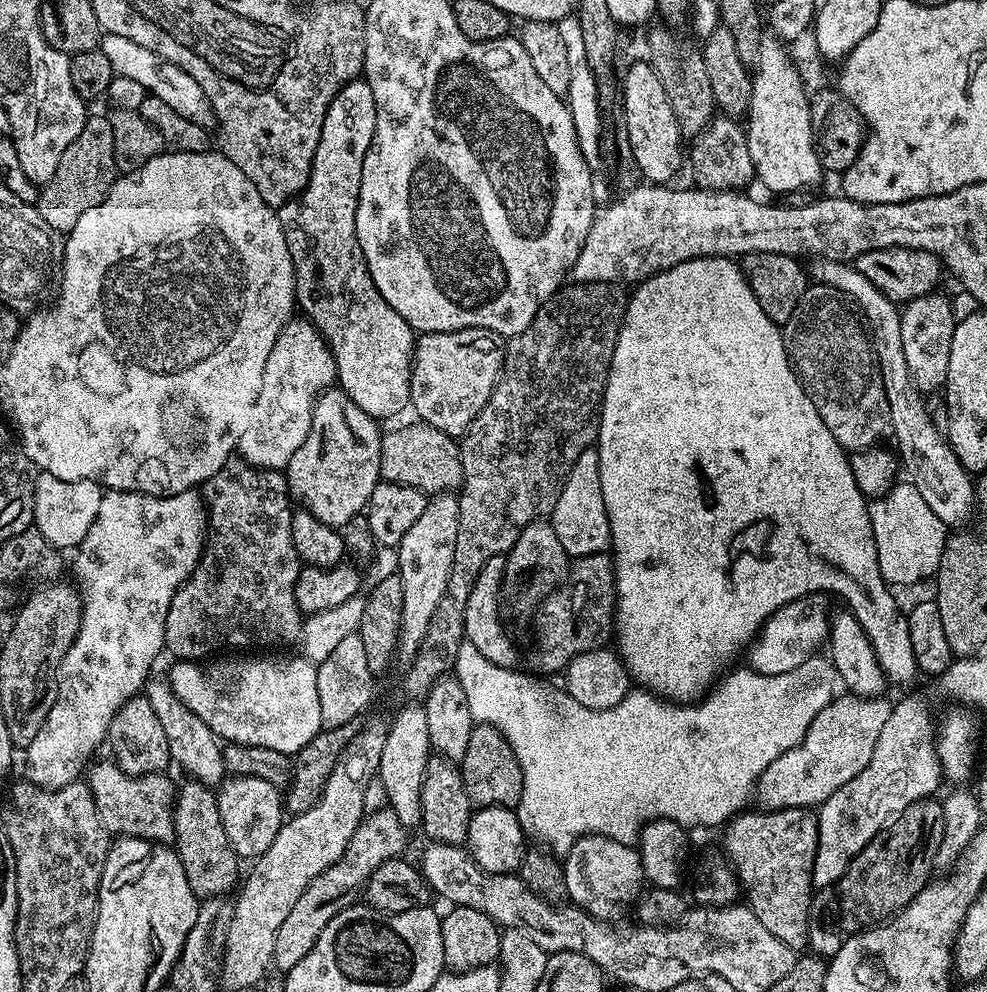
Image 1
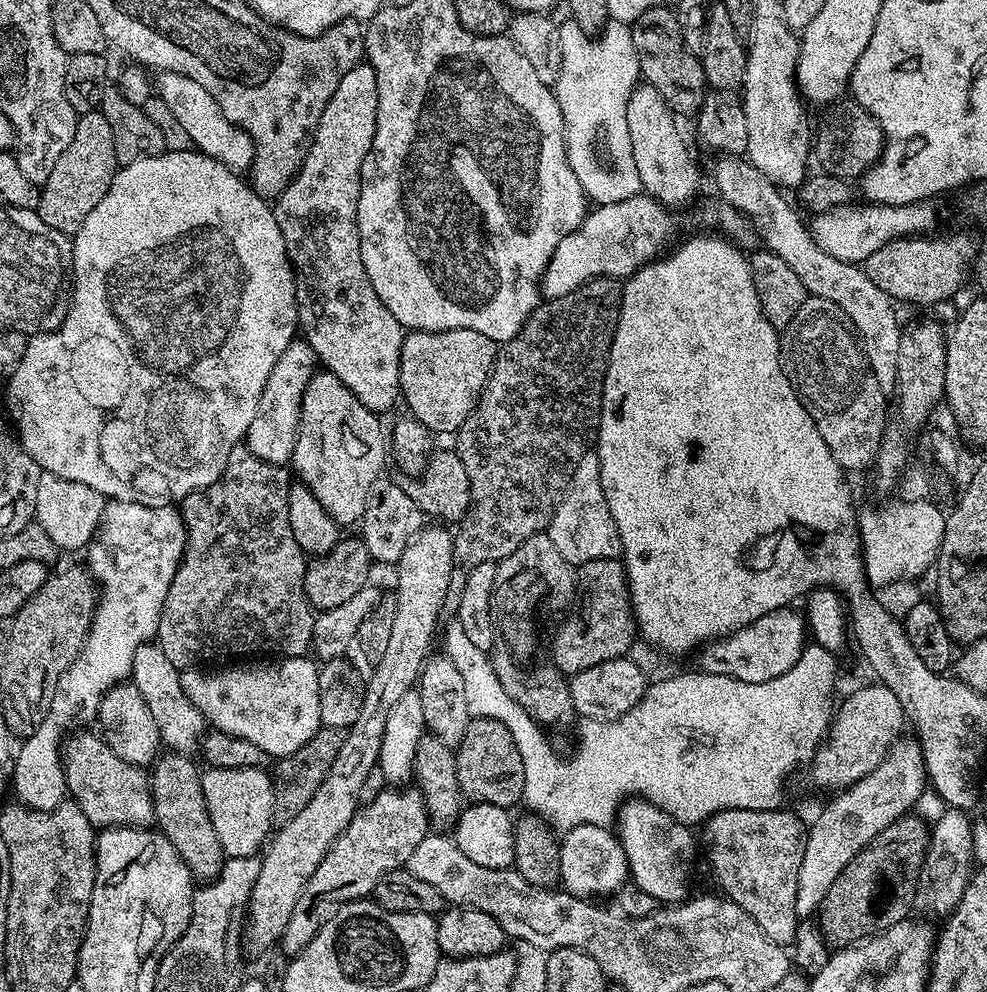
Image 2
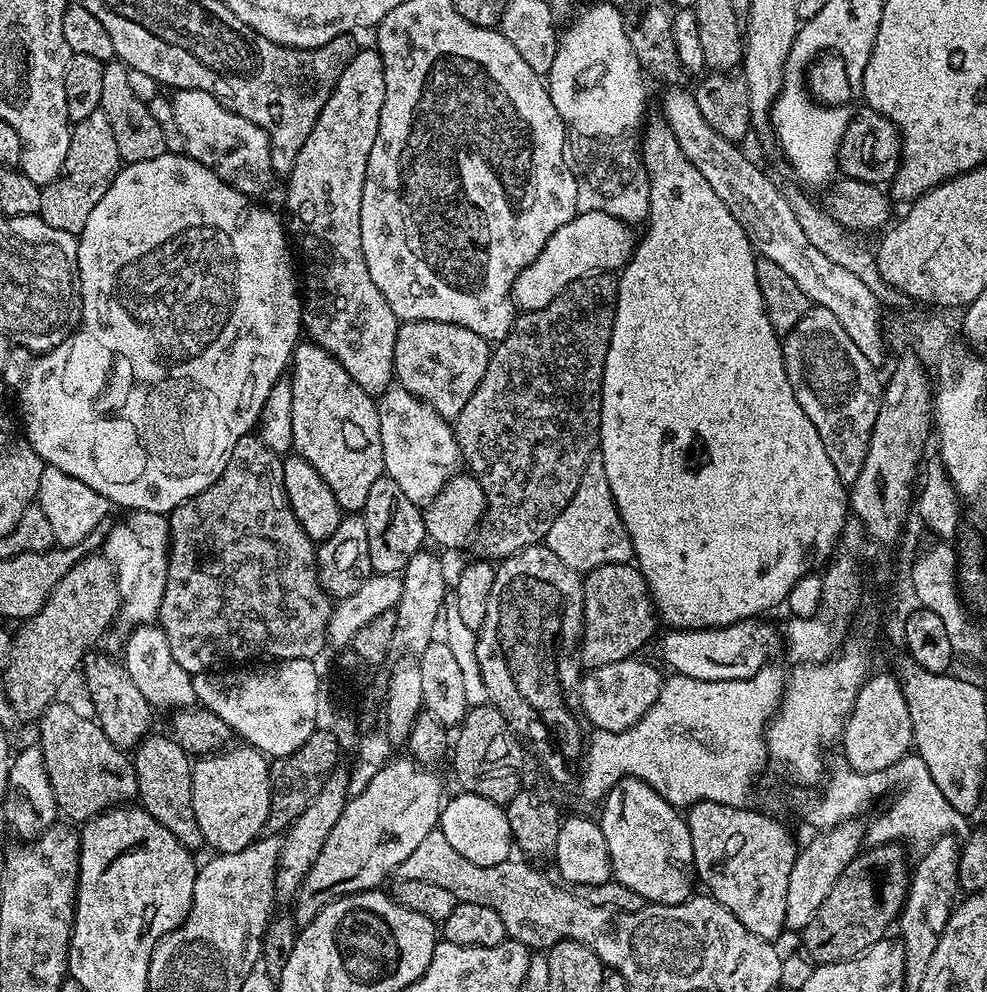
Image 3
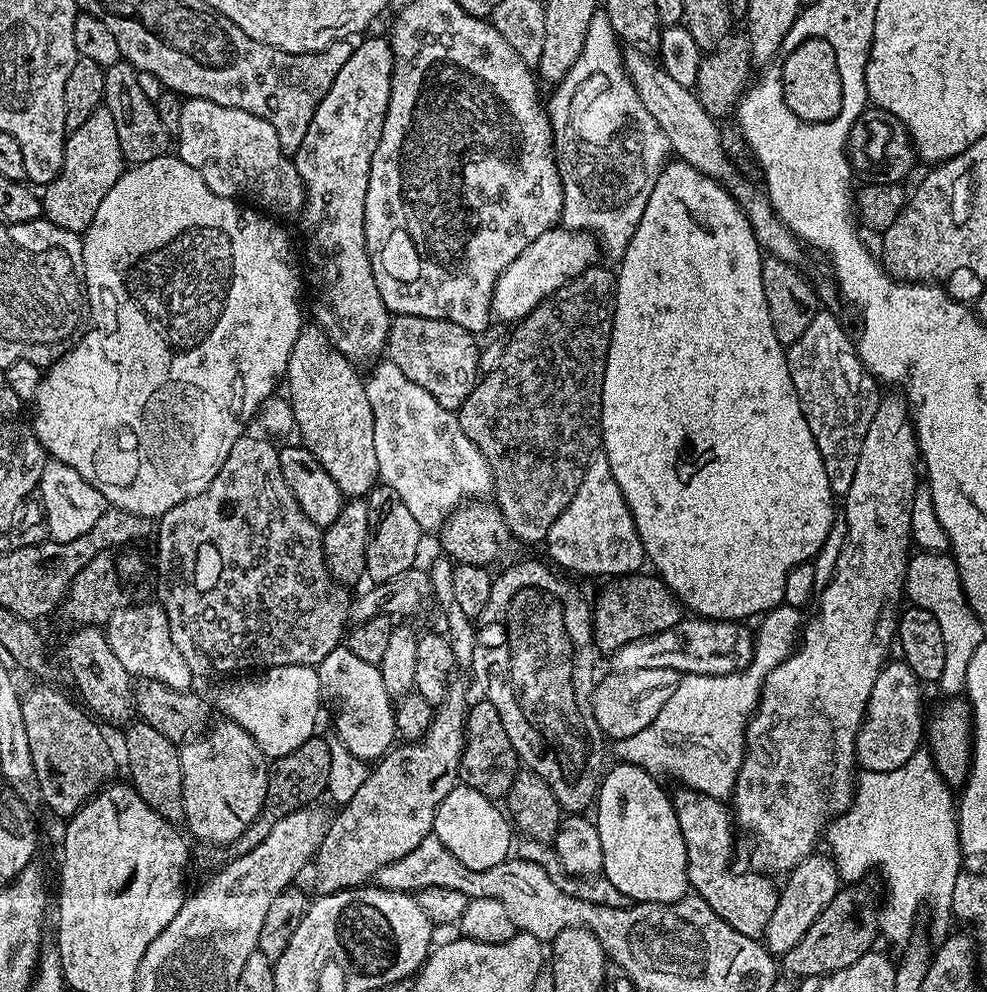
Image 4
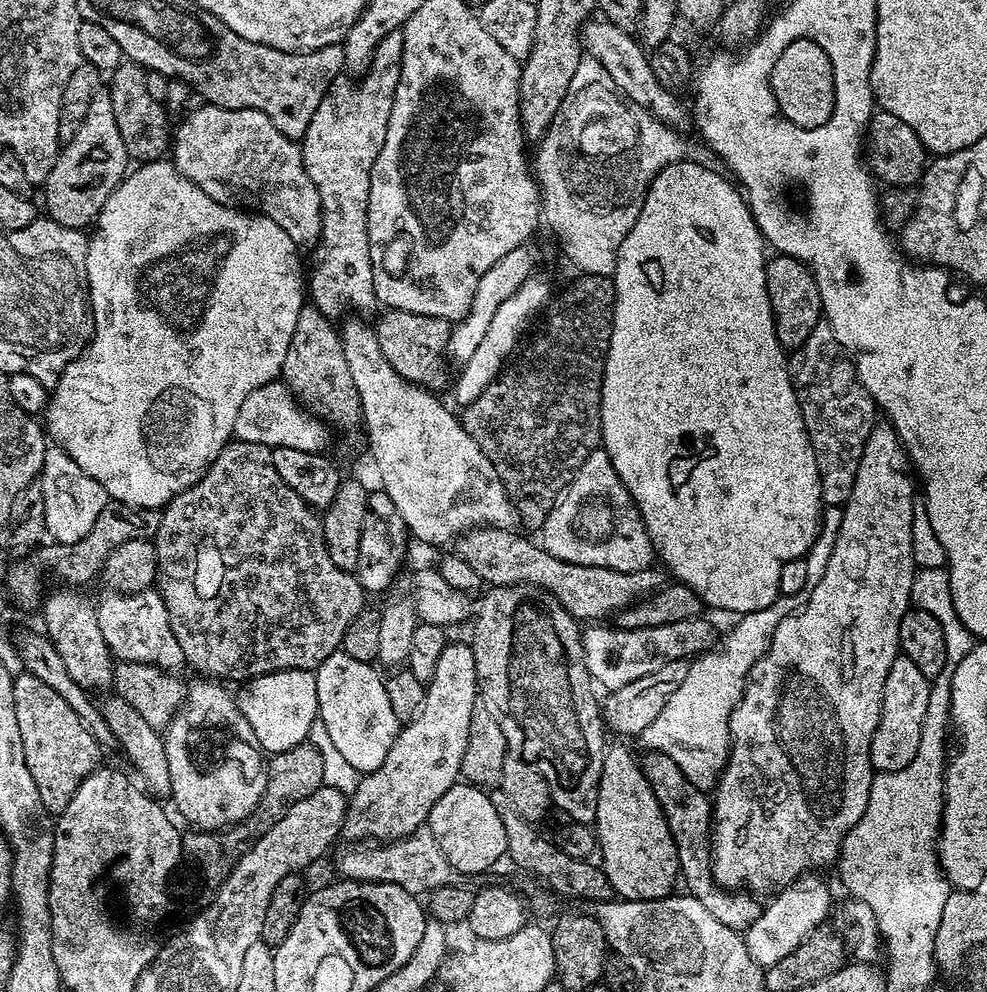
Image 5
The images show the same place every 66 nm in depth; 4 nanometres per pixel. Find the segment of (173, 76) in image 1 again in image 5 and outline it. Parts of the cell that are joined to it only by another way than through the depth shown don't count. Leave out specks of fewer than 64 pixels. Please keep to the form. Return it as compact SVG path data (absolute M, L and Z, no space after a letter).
M210 103L203 107L193 107L183 117L185 120L181 122L180 129L175 129L170 156L176 169L219 204L270 218L278 222L278 226L282 226L282 230L286 230L301 249L311 249L320 238L320 199L314 182L310 182L310 174L306 174L304 169L299 143L286 138L286 134L282 134L266 114L253 108L219 108Z

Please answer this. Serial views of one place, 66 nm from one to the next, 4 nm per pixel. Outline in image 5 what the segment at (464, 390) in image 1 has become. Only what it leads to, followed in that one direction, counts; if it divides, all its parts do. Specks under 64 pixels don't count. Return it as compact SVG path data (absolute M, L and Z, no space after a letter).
M397 308L385 311L383 314L385 316L380 321L375 321L374 329L378 338L378 346L382 350L386 362L390 362L390 366L394 366L394 370L403 380L413 384L433 386L432 384L442 383L444 380L444 356L446 360L446 353L450 348L449 321L426 314L410 314L406 310Z

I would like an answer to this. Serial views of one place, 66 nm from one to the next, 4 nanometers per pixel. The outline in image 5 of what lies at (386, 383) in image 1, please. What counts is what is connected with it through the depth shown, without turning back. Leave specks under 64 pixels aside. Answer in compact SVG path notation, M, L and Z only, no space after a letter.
M403 31L386 34L374 50L368 71L357 79L360 80L357 84L347 84L344 78L333 82L322 102L318 102L318 110L314 110L314 118L310 118L310 126L306 126L306 134L299 141L304 169L306 174L310 174L310 182L314 182L320 199L320 238L314 248L316 269L310 272L310 300L333 318L339 317L343 308L372 308L378 304L368 241L370 170L378 158L378 150L382 150L382 142L386 142L386 126L390 122L390 110L398 90L403 41Z

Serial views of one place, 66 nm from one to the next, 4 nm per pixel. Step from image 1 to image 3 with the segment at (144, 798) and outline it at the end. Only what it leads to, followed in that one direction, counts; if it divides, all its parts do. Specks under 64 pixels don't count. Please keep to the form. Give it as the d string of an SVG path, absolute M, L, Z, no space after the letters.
M60 703L49 704L38 721L41 740L39 743L42 745L46 774L54 790L54 802L59 815L63 819L65 816L64 820L68 822L72 822L70 820L87 822L109 808L135 801L138 796L138 778L136 777L136 765L130 759L129 753L114 746L114 742L106 738L106 734L91 715L83 716L82 713L75 712L70 705Z

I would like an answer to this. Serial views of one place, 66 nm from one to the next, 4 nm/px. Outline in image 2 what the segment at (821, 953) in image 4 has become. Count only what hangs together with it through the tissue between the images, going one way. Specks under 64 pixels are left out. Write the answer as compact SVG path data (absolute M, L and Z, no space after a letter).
M905 814L891 824L889 828L883 828L871 842L866 845L834 878L834 886L826 890L826 898L818 909L818 923L820 933L828 941L833 949L846 948L868 937L884 932L890 926L909 919L913 911L913 900L919 886L919 872L922 870L923 858L927 852L929 839L929 825L916 814Z

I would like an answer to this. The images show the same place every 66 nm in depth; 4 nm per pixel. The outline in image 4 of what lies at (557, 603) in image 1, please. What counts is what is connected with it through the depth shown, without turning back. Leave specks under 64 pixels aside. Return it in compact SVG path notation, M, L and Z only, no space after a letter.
M629 574L613 579L600 592L592 608L592 635L601 653L611 654L630 642L662 634L682 618L680 600L655 574Z

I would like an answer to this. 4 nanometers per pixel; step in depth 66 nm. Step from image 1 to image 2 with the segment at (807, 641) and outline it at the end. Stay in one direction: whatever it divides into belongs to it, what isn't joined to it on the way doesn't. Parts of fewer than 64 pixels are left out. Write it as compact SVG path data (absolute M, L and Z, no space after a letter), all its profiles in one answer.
M785 606L767 612L762 614L762 618L742 626L728 636L709 640L698 652L699 671L710 676L730 676L744 682L766 682L770 678L778 678L778 674L786 674L790 666L798 662L806 647L806 620L794 609Z

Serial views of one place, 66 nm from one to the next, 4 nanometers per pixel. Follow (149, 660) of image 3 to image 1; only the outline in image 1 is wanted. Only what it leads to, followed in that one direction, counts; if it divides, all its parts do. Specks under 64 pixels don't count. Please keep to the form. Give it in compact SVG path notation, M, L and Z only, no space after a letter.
M149 679L146 685L146 695L150 706L154 706L154 714L158 714L158 723L162 725L162 730L166 730L166 742L170 746L172 755L171 763L177 764L185 773L185 777L197 780L199 784L216 786L225 779L224 770L224 750L221 741L198 718L198 714L190 711L186 705L174 694L174 690L168 685L167 679Z

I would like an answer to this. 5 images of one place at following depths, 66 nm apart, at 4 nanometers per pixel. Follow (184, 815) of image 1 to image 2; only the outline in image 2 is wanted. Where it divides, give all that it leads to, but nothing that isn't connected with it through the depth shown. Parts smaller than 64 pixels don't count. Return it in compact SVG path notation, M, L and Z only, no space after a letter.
M168 750L157 756L151 765L152 801L156 815L154 824L171 842L174 850L178 850L193 877L207 882L222 870L226 857L222 842L218 842L218 834L214 834L214 822L210 822L206 798L202 794L201 769L196 768L192 759L191 755Z

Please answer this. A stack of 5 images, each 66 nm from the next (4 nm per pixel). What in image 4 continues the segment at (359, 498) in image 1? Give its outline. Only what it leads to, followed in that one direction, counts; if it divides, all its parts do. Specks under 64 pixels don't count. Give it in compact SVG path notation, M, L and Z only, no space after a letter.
M308 322L301 327L298 338L294 338L294 350L290 350L290 358L288 359L288 370L286 373L286 385L288 384L288 392L286 391L286 399L292 406L292 423L295 431L300 431L299 439L302 441L303 447L310 450L310 454L314 454L314 458L318 458L318 462L322 462L322 466L326 469L326 474L330 474L330 478L334 478L338 490L342 490L345 498L364 498L373 488L377 487L380 471L378 470L378 458L374 455L374 410L370 410L370 398L366 398L366 386L364 385L365 377L356 373L357 365L353 361L347 360L341 352L339 352L330 342L330 338L326 338L326 334L318 327L315 322Z

